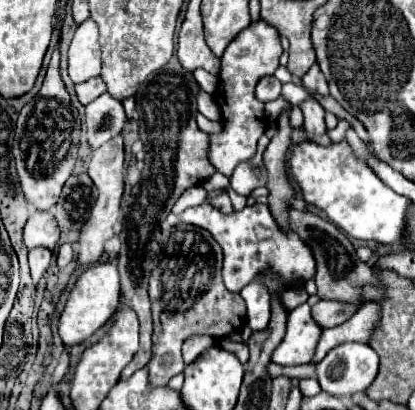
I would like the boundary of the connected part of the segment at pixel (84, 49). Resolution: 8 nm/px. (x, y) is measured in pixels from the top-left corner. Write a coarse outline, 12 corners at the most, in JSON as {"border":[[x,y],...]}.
{"border":[[82,22],[68,50],[74,84],[100,74],[98,26]]}

